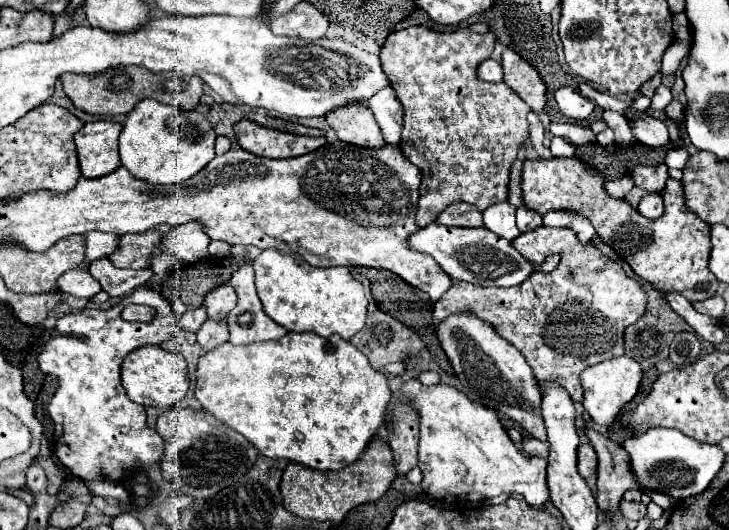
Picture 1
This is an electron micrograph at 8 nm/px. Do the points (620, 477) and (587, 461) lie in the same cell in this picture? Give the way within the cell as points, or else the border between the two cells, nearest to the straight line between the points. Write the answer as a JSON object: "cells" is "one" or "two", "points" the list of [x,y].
{"cells":"two","points":[[589,443],[592,444],[597,454],[597,473]]}

